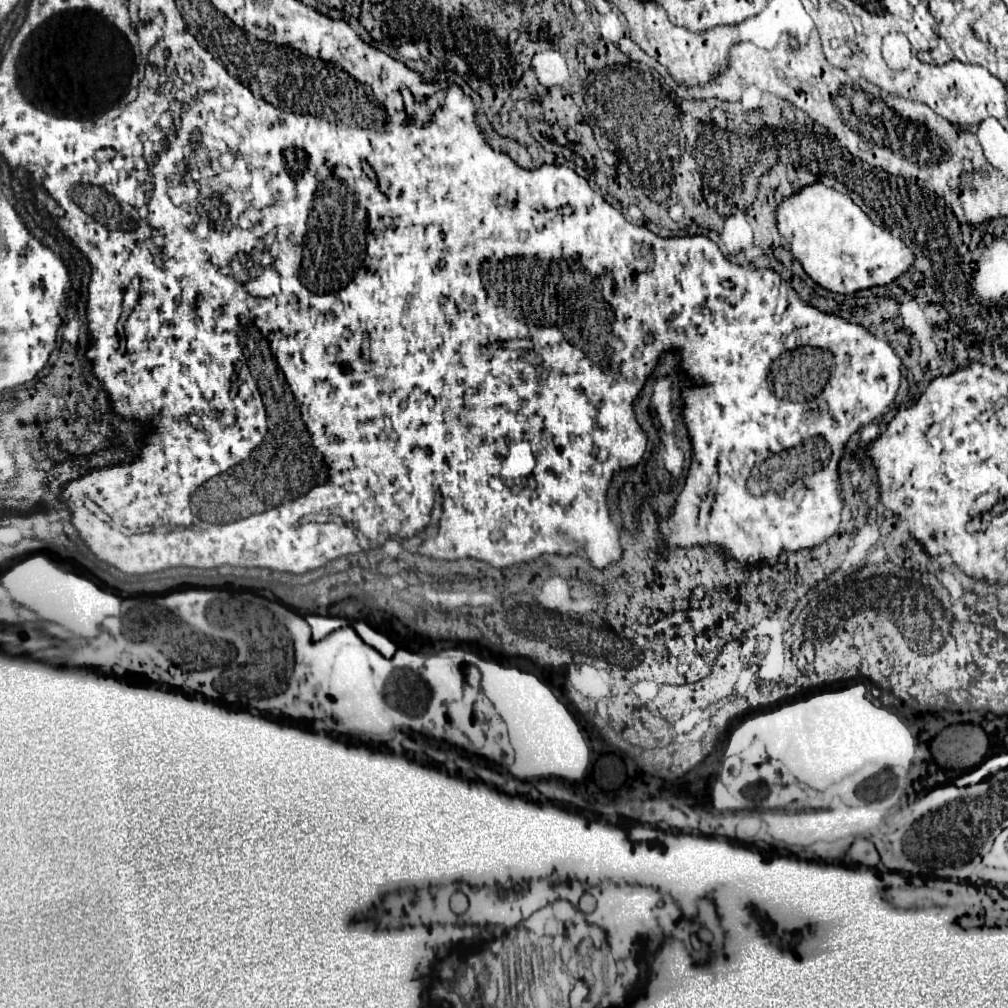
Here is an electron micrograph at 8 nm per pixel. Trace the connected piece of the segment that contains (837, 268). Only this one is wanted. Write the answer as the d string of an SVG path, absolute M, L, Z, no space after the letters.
M812 184L802 188L796 196L790 196L778 206L778 230L788 242L792 256L802 264L804 272L822 288L836 294L854 294L874 286L886 286L904 276L914 264L914 252L888 230L876 226L846 194L826 188L824 184Z

